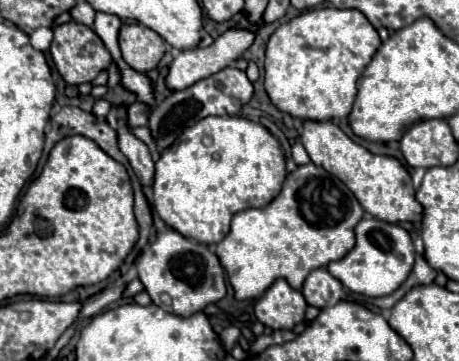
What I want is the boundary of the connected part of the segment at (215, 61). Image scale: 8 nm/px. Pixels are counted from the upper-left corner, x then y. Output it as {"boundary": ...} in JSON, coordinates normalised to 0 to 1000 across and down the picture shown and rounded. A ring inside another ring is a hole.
{"boundary":[[[499,80],[481,102],[464,114],[464,125],[447,136],[403,136],[386,163],[377,163],[364,208],[364,235],[377,252],[394,252],[429,230],[434,219],[447,219],[455,208],[468,208],[473,197],[499,186],[542,125],[551,119],[547,86],[521,86]]]}

